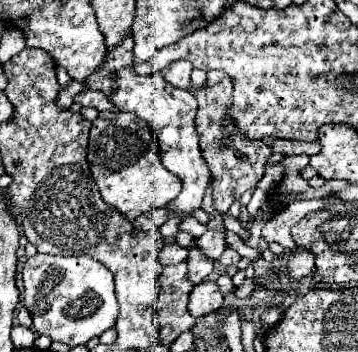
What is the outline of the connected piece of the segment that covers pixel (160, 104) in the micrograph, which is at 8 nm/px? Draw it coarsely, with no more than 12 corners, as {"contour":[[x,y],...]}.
{"contour":[[133,38],[85,80],[155,132],[183,182],[167,204],[183,218],[209,184],[195,96],[159,72],[137,76]]}

